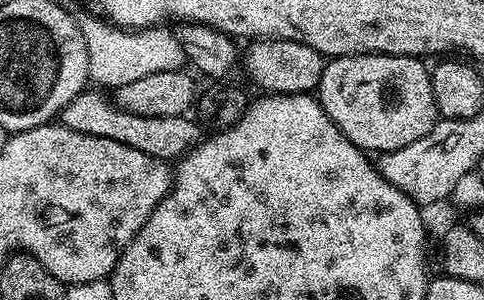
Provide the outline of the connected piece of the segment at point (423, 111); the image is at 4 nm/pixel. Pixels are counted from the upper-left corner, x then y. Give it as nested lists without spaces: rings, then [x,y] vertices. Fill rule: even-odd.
[[[365,52],[362,56],[335,56],[326,60],[316,99],[321,102],[328,118],[332,118],[338,129],[358,148],[370,154],[400,150],[400,146],[408,146],[408,142],[424,138],[439,119],[432,94],[431,69],[422,64],[425,63],[417,56],[385,56],[375,52]]]

